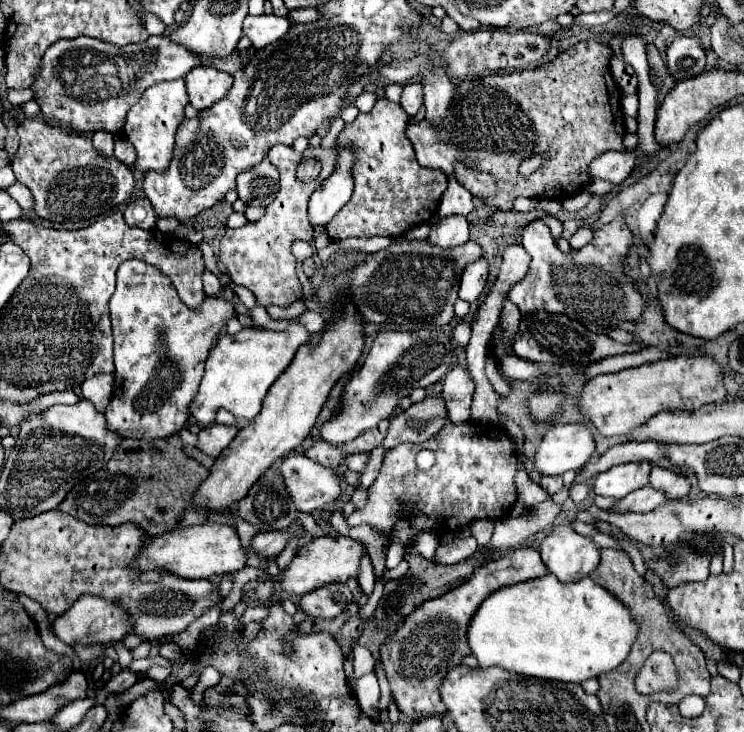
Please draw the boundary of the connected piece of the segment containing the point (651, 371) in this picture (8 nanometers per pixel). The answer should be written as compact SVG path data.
M671 357L589 379L577 399L577 407L601 435L627 435L659 411L693 411L707 403L721 403L727 393L721 375L721 367L709 357Z

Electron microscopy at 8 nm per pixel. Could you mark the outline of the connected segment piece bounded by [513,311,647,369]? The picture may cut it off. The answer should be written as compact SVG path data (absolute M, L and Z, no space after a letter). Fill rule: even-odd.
M535 311L531 315L521 317L519 333L513 343L513 351L517 357L525 361L535 361L535 363L547 363L547 365L561 365L561 367L587 367L595 361L601 361L609 355L619 355L619 353L633 353L641 351L647 346L641 343L623 344L613 341L607 333L593 333L587 327L583 327L579 321L569 319L567 315L551 315L545 311Z

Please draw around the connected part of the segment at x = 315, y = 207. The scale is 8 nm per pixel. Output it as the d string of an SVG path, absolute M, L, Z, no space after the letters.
M339 147L337 149L337 167L329 179L323 181L319 189L311 195L309 201L309 219L311 225L325 227L343 205L349 203L353 195L353 163L357 161L357 151L353 147Z

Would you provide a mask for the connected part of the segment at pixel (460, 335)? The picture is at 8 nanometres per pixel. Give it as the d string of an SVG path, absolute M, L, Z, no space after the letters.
M461 319L455 329L453 329L453 339L459 343L459 347L465 351L467 349L467 343L469 343L469 337L471 337L471 323Z

